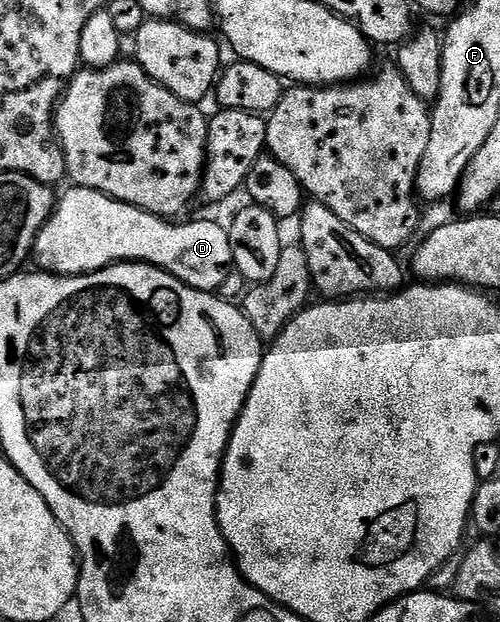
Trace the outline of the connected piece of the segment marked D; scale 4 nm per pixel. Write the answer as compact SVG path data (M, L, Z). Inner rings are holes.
M73 185L73 186L70 186L70 188L71 188L70 191L67 192L66 195L62 197L62 199L60 196L60 198L56 200L56 203L53 209L53 214L50 215L48 221L45 222L44 225L42 225L41 232L39 232L37 235L37 242L33 244L32 254L35 256L35 259L37 255L37 263L39 266L41 266L38 268L40 268L42 272L52 273L54 275L86 275L87 273L91 273L92 271L98 271L99 269L103 269L104 267L110 267L110 265L113 263L128 263L130 261L134 263L150 263L150 265L153 267L159 267L161 268L162 271L168 271L169 274L175 276L176 279L186 283L188 287L193 287L194 289L196 289L196 291L208 291L210 293L216 292L218 289L221 289L217 287L221 287L224 285L225 278L228 277L229 271L231 275L231 268L233 267L233 254L231 253L231 241L229 240L229 233L228 233L228 230L226 230L224 226L220 227L219 224L212 223L212 221L209 219L197 219L194 221L194 223L177 223L181 221L170 221L168 218L165 218L159 215L153 215L150 211L144 211L142 207L136 207L135 205L131 205L130 203L124 203L123 201L119 201L118 199L112 199L111 196L103 194L102 191L96 191L95 189L91 189L90 187L79 187L79 186Z

